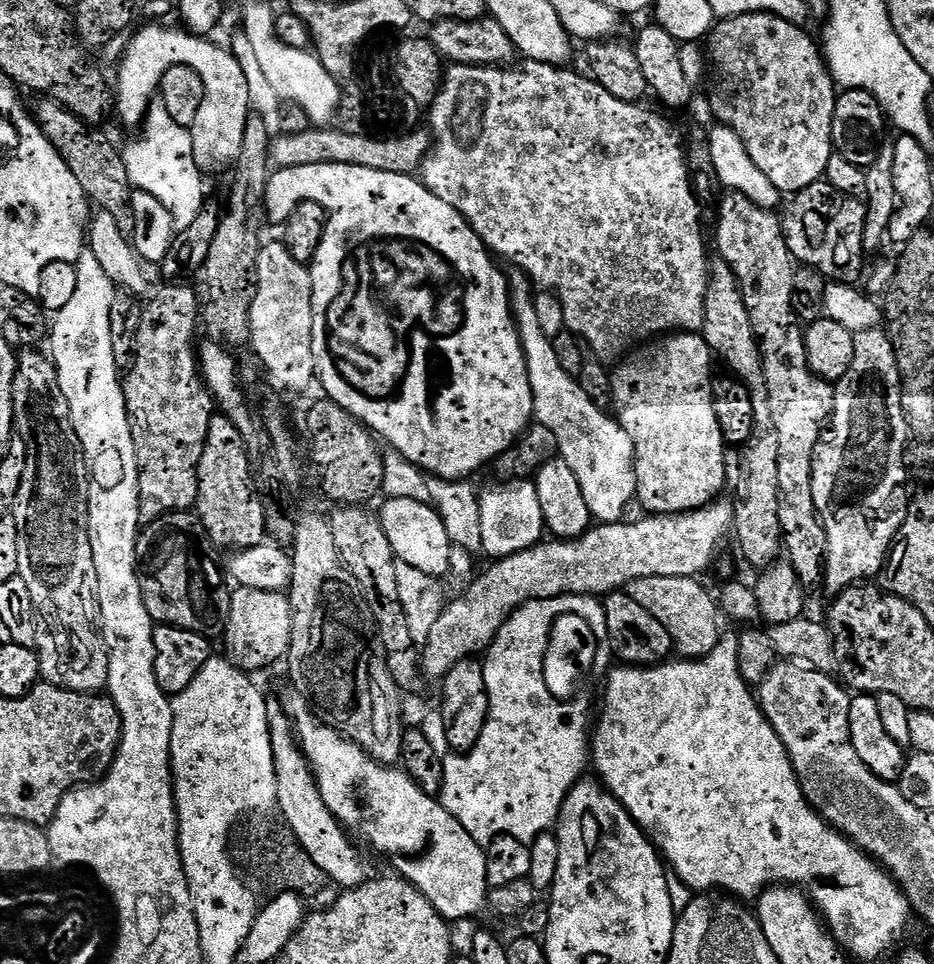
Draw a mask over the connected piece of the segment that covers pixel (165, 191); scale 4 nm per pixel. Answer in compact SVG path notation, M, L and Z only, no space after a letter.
M153 102L148 107L142 131L144 133L141 134L140 140L134 141L128 149L123 149L126 174L133 189L154 194L154 198L158 198L158 202L162 202L162 206L170 210L176 229L186 228L194 222L194 218L198 218L206 203L206 180L200 167L196 165L196 141L193 140L191 131L178 126L178 122L170 118L166 106L159 102Z

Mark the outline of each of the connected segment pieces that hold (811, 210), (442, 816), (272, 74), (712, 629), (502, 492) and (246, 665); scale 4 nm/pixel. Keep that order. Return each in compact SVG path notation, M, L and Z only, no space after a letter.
M817 182L795 193L782 212L784 237L793 261L805 268L822 273L825 281L855 285L860 275L865 275L863 228L867 210L855 196L834 190L827 182Z
M291 695L282 700L282 707L312 767L322 802L326 802L334 818L373 844L382 855L389 856L397 868L393 869L409 880L445 920L464 920L485 911L490 889L482 845L474 842L439 799L426 795L407 772L372 760L352 740L321 724L303 696Z
M248 4L244 8L242 35L254 46L258 66L270 82L270 90L281 102L302 109L313 126L328 126L337 119L340 111L341 85L322 66L319 56L303 48L286 46L276 34L277 13L268 4Z
M687 576L686 578L638 578L630 582L626 589L630 598L638 602L638 606L646 606L662 626L666 626L666 634L670 634L673 649L677 653L688 656L689 661L703 661L714 646L718 646L722 627L720 627L721 609L718 600L711 596L700 585L699 579Z
M512 478L507 482L496 482L488 489L479 493L482 516L482 546L483 555L488 558L503 558L513 556L527 548L533 548L545 539L544 515L542 514L542 502L538 502L538 490L535 483L528 478Z
M237 587L232 592L232 605L230 618L222 637L224 643L223 655L236 668L243 672L256 674L259 668L268 668L285 659L290 650L292 641L292 602L284 592L271 592L270 590L254 590L253 588Z

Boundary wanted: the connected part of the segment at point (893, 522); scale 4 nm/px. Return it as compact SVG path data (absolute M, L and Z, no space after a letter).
M818 504L815 510L826 530L824 588L832 596L865 581L862 580L864 578L877 577L883 571L888 553L908 517L908 512L896 512L896 516L888 516L888 512L876 512L876 516L884 516L884 520L832 520L832 504Z

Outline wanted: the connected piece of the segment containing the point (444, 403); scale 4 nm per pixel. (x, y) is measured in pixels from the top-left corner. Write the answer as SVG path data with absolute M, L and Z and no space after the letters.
M319 164L318 166L282 168L279 169L278 175L280 175L282 179L288 180L290 187L300 188L300 194L295 196L292 192L276 192L276 190L269 190L268 193L264 195L263 211L266 213L266 216L268 212L268 220L270 223L276 224L276 226L282 226L290 218L290 214L294 214L294 210L298 210L298 206L302 206L304 200L317 200L318 203L328 211L328 225L322 234L322 242L318 246L316 256L312 259L310 265L312 274L312 313L314 313L314 362L316 363L318 384L324 387L323 395L327 397L327 399L335 402L338 406L345 408L355 420L361 420L365 428L375 433L383 443L384 440L388 443L387 447L391 449L391 451L402 454L411 464L418 465L421 472L425 474L431 474L433 477L440 477L446 480L463 481L465 478L471 477L471 472L476 472L479 468L486 467L487 464L489 467L489 465L496 461L514 441L523 436L524 431L528 429L529 424L533 423L534 420L528 367L526 366L526 358L524 357L522 342L520 341L520 330L517 328L515 320L512 318L510 289L505 273L502 274L496 269L495 262L497 263L497 261L494 259L493 253L484 247L484 243L480 241L479 234L466 223L463 214L454 206L446 206L446 202L442 202L442 198L435 196L415 175L403 176L402 174L390 174L382 170L366 170L366 166L342 166L341 164Z

